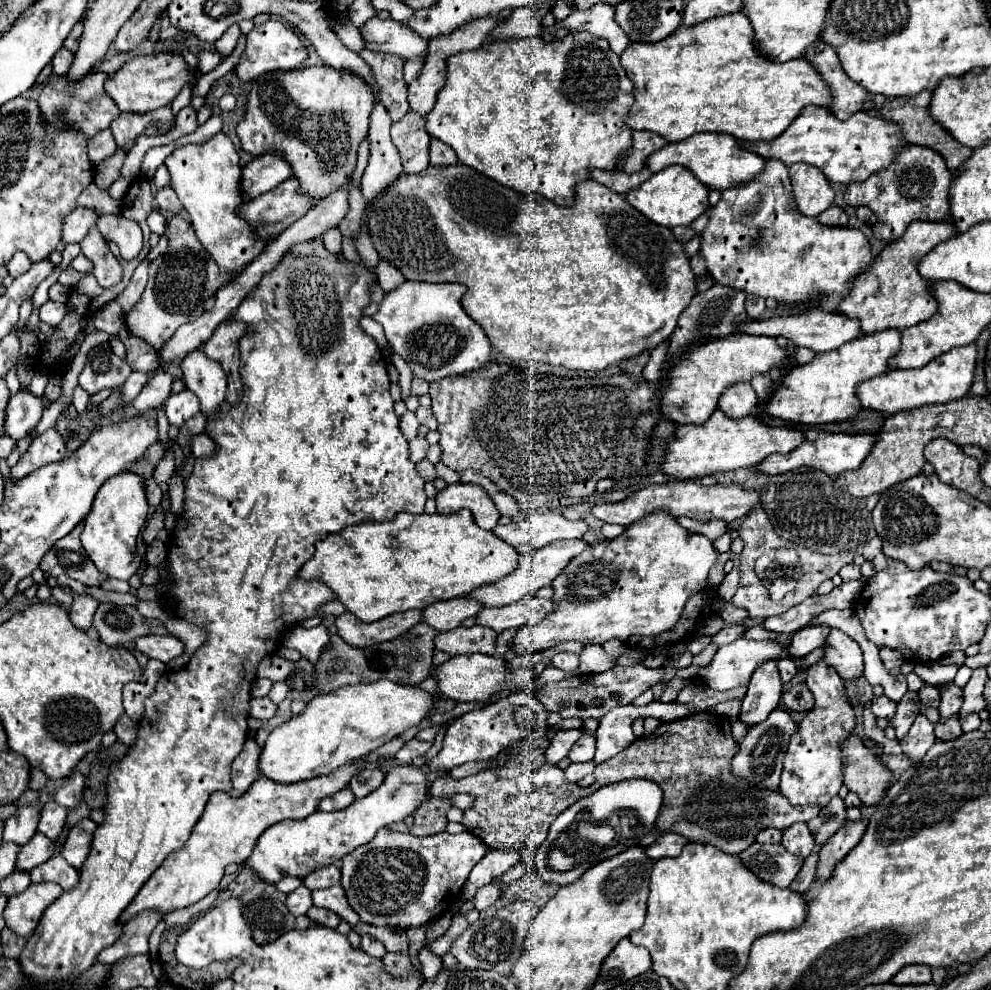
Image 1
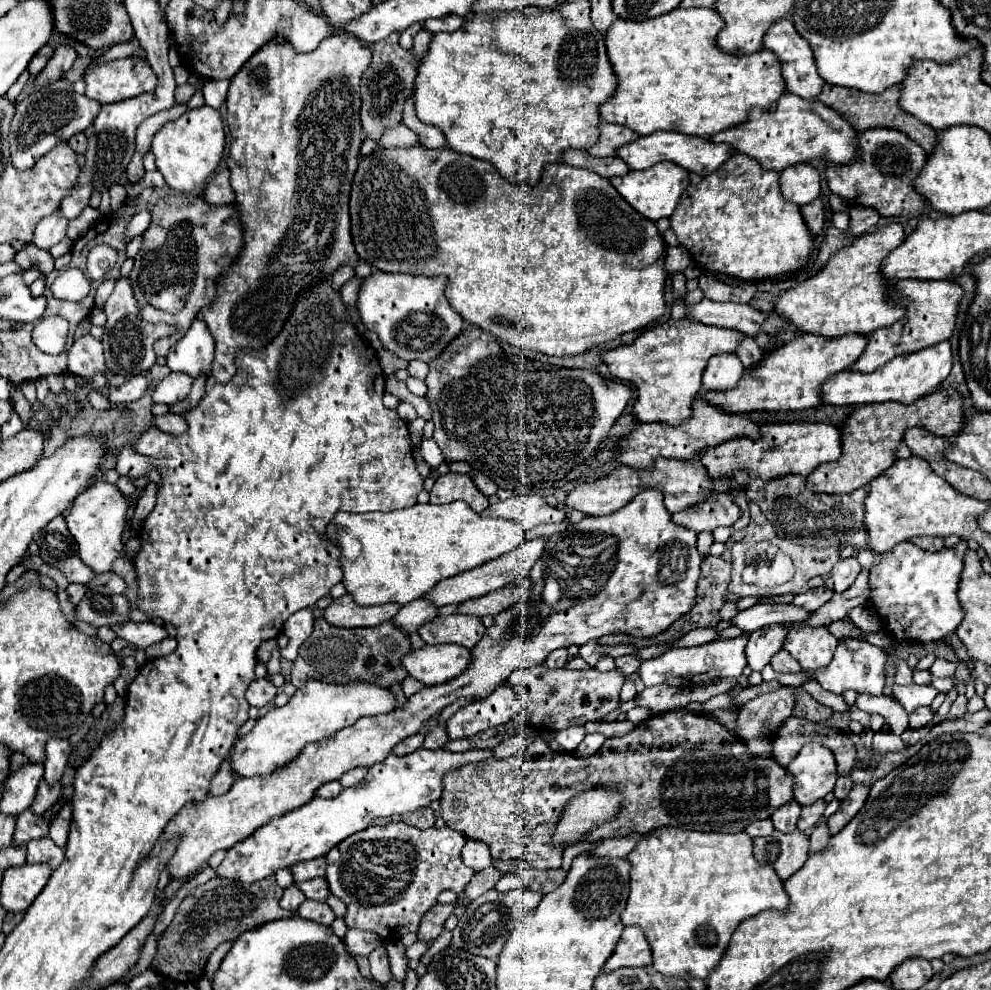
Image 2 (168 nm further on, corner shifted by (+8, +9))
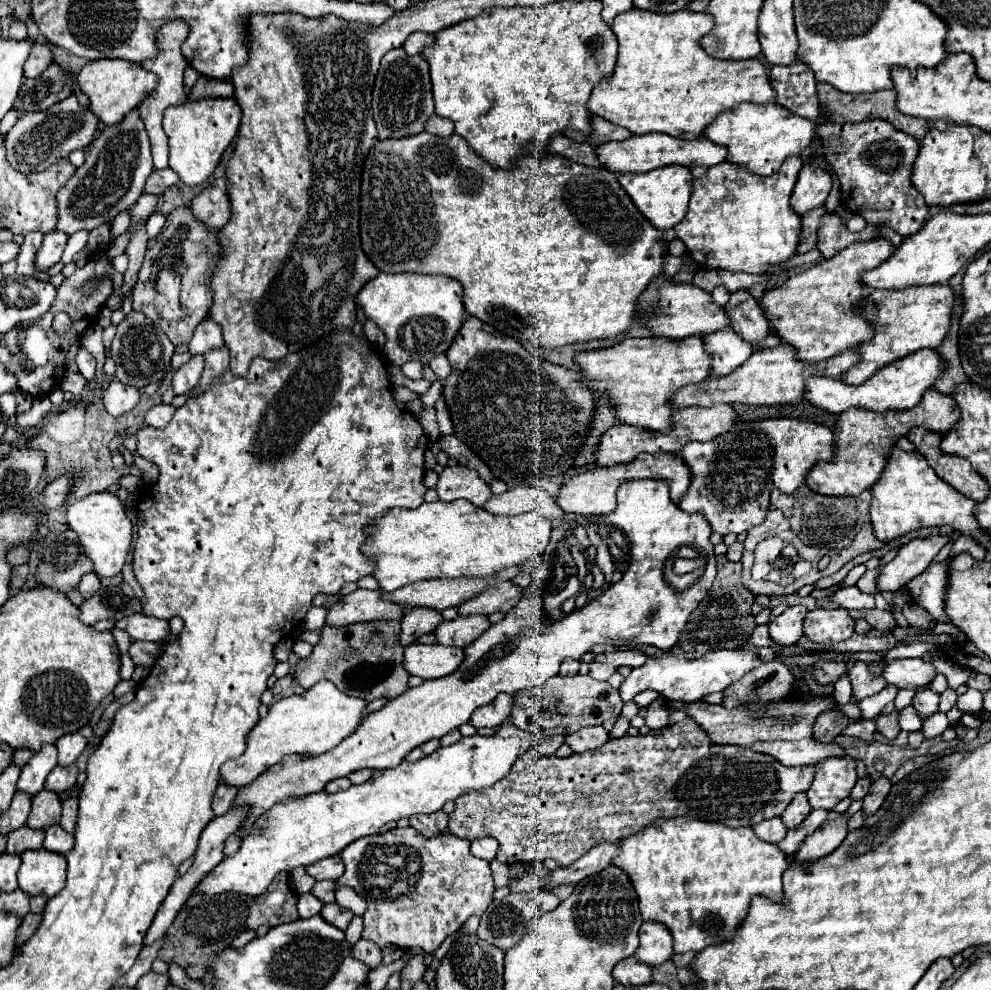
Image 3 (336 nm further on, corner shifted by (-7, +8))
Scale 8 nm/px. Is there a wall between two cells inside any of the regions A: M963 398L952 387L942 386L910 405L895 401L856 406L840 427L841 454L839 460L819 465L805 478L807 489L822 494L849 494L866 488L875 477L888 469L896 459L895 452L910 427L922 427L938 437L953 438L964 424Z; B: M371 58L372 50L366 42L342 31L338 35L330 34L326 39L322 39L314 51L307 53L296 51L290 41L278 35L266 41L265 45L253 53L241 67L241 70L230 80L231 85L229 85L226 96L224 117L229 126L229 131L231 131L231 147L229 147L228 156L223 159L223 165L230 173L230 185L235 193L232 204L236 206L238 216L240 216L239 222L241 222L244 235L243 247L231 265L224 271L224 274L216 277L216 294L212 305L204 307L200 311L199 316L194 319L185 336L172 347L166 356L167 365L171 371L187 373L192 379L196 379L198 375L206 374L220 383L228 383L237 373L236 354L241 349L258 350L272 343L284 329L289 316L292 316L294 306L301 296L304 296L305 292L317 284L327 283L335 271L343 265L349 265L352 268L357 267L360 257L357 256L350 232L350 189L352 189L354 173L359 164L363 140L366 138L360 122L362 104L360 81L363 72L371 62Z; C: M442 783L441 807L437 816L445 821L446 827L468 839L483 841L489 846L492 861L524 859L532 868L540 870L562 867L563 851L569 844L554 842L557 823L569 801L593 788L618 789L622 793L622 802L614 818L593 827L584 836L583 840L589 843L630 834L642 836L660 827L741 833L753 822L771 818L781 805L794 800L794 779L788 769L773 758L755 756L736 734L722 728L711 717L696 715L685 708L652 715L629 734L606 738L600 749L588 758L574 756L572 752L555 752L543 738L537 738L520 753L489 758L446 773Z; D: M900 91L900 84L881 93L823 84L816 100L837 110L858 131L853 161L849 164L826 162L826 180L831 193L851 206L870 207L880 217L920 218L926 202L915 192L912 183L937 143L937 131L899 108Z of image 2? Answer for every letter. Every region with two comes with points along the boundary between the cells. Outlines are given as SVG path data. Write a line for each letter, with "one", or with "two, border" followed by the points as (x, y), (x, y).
A: one
B: two, border (199, 315), (206, 324), (213, 339), (213, 357), (209, 374)
C: one
D: two, border (858, 132), (880, 126), (896, 128), (901, 130), (928, 153)

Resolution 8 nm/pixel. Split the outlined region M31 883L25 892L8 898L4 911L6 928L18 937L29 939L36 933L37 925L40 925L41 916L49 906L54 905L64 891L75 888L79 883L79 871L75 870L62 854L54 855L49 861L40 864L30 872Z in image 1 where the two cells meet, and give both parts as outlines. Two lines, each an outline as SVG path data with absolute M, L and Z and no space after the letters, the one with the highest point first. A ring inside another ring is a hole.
M60 853L31 870L30 880L33 884L53 882L61 886L64 891L68 891L79 883L79 871L65 861Z
M53 882L30 884L22 894L8 898L4 911L6 928L18 937L29 939L36 933L41 916L54 905L64 890Z

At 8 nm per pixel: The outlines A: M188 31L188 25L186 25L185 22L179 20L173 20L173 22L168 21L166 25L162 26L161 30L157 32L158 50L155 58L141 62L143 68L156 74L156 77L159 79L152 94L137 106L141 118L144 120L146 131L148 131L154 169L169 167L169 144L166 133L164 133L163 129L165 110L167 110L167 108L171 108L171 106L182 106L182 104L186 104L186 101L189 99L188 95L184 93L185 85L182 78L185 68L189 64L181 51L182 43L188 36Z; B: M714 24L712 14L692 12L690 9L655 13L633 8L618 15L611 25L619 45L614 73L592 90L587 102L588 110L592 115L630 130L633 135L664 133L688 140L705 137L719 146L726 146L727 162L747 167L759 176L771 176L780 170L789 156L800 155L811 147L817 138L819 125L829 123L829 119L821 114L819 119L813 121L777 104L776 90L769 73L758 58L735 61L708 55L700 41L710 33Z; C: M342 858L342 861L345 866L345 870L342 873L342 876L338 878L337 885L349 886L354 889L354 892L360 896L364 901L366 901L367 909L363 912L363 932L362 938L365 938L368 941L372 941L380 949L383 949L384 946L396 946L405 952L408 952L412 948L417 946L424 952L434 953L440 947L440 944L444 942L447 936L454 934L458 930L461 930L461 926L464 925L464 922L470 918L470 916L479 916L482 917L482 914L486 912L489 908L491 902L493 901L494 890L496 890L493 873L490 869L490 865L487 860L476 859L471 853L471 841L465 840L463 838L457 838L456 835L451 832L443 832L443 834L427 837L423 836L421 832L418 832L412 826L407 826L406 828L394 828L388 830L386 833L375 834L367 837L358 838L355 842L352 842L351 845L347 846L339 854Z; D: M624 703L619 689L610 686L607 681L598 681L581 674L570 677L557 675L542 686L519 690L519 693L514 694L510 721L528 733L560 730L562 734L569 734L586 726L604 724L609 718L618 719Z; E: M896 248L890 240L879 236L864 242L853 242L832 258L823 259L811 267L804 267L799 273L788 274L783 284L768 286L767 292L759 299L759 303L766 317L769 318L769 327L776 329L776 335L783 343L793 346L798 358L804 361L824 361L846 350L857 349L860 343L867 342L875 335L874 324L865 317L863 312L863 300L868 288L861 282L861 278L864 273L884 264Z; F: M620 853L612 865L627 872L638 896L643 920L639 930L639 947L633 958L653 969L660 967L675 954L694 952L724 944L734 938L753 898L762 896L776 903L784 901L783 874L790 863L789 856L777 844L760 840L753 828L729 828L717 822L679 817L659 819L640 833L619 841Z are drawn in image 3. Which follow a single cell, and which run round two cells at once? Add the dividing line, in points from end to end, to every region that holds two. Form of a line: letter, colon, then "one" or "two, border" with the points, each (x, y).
A: one
B: two, border (775, 101), (739, 103), (727, 109), (712, 121), (703, 131), (703, 136)
C: one
D: one
E: one
F: two, border (643, 921), (658, 921), (669, 931), (672, 937), (673, 954)

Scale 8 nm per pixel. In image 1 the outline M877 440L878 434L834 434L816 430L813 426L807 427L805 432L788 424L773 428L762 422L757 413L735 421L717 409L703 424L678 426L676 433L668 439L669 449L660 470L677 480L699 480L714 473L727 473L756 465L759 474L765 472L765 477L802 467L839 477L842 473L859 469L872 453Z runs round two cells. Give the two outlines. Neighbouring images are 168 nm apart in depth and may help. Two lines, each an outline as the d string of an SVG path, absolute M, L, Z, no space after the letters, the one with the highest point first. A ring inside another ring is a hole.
M720 409L715 410L709 420L700 425L679 425L669 441L669 449L660 470L677 480L699 480L714 473L727 473L738 468L760 465L772 454L788 454L796 450L807 437L802 430L791 428L788 424L773 428L762 422L759 414L735 421Z
M813 426L807 427L804 433L805 437L807 437L806 442L803 442L801 446L798 446L796 450L792 450L788 454L775 453L765 458L760 465L757 465L759 474L765 472L765 477L768 477L802 467L810 467L823 471L828 476L839 477L842 473L859 469L869 454L872 453L873 447L876 446L878 440L878 434L834 434L816 430Z

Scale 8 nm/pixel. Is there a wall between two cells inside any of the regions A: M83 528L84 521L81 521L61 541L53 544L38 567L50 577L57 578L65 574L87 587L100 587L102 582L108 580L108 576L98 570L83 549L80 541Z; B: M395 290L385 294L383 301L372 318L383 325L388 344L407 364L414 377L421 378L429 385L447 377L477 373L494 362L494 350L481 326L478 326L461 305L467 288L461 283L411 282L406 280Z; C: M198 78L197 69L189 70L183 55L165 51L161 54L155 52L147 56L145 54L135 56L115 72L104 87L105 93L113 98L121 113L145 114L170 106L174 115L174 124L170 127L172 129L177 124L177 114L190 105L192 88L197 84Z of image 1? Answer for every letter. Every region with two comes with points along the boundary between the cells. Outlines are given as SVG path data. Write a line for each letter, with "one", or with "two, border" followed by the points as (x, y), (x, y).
A: one
B: one
C: two, border (191, 88), (187, 84), (185, 85), (170, 105)

